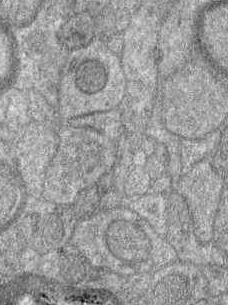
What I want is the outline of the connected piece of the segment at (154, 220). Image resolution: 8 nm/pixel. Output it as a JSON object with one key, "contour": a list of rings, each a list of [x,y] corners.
{"contour":[[[147,193],[136,199],[125,199],[126,206],[145,219],[161,236],[168,230],[167,194]]]}

